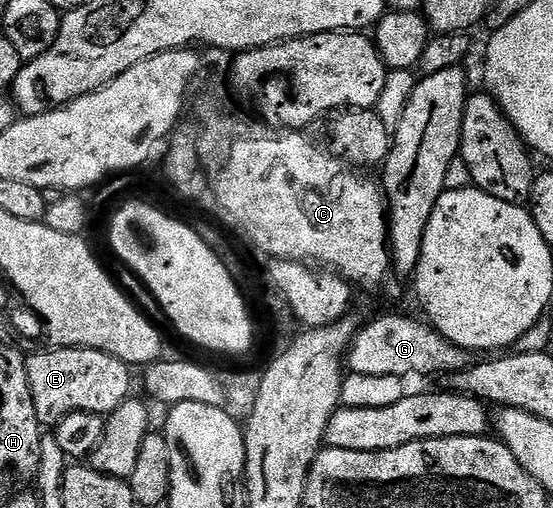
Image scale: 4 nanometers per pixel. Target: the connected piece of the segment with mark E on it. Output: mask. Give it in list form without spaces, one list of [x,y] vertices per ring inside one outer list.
[[[53,347],[49,351],[37,351],[27,358],[27,377],[31,381],[31,397],[35,397],[35,413],[42,428],[53,429],[63,417],[80,411],[94,411],[108,417],[123,401],[130,398],[133,375],[130,364],[124,363],[106,351],[90,347]]]

